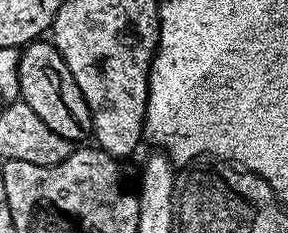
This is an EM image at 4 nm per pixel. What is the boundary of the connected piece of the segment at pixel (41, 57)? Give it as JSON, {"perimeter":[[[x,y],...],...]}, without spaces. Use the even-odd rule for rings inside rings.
{"perimeter":[[[40,37],[19,51],[17,81],[19,99],[29,105],[29,109],[33,109],[33,113],[37,113],[37,117],[53,129],[53,133],[61,133],[61,137],[72,141],[83,139],[86,135],[88,138],[92,134],[89,105],[81,89],[77,89],[77,81],[73,81],[73,73],[69,73],[69,65],[65,65],[54,42]]]}

